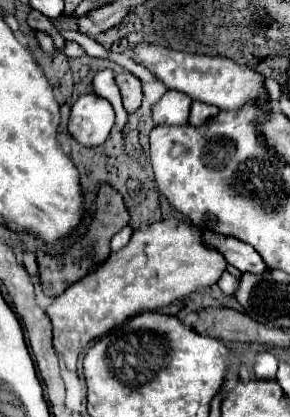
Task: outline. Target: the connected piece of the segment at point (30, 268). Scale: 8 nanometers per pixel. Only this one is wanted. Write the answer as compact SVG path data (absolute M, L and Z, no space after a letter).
M24 251L24 267L26 267L28 275L34 279L34 283L40 283L40 277L38 277L38 263L36 263L34 253Z

